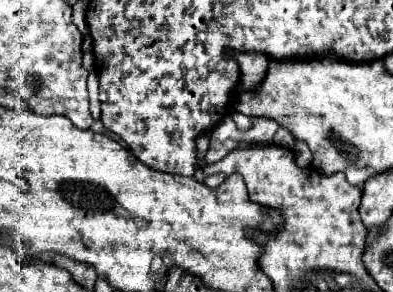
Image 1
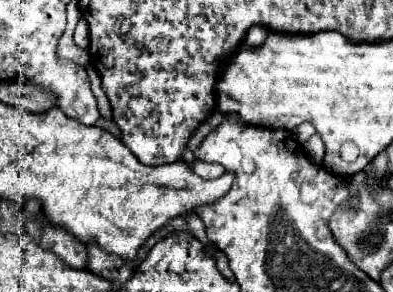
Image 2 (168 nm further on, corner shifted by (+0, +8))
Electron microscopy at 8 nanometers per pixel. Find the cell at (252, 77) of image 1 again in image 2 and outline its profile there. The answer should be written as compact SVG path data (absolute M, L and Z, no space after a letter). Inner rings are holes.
M253 26L253 28L247 32L247 36L245 36L245 40L243 40L243 46L247 46L247 48L257 48L257 46L261 46L261 42L265 42L267 36L269 36L269 32L267 32L263 26Z

